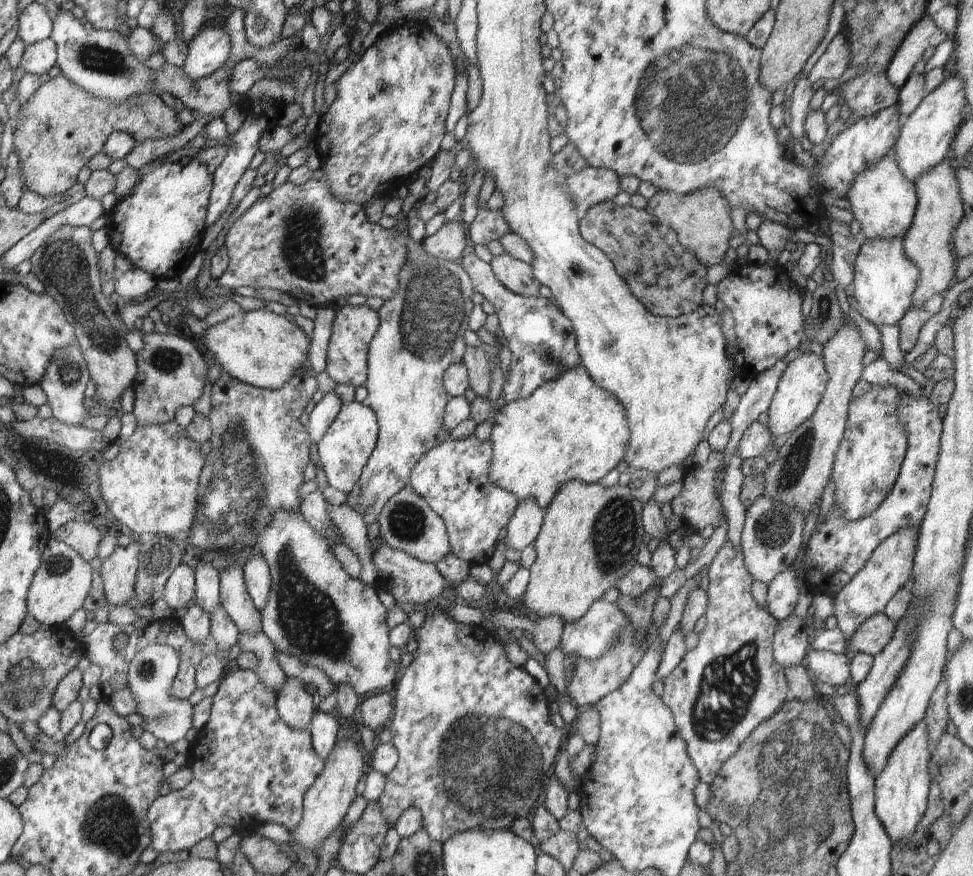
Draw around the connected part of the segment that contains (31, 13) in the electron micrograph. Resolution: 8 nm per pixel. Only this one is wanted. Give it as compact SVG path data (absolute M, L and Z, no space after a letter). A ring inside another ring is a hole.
M33 1L19 11L17 35L26 45L34 44L44 39L50 39L53 31L53 20L43 4Z

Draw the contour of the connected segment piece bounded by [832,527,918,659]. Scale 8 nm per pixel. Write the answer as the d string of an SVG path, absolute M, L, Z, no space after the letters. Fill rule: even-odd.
M918 527L916 529L900 529L897 533L889 536L874 550L862 570L855 574L854 578L834 596L832 614L836 617L837 628L844 635L846 641L844 653L850 659L857 653L851 643L854 633L871 616L883 613L891 598L913 574L917 538Z

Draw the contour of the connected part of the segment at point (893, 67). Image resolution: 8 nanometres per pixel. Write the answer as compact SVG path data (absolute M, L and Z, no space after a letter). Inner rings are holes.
M927 15L917 20L900 43L888 65L888 80L896 88L901 89L926 49L936 48L946 39L948 35L936 26L930 16Z

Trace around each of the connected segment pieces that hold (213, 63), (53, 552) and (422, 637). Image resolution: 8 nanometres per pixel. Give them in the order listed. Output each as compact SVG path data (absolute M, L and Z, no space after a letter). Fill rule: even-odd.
M206 25L202 30L188 43L188 53L185 64L182 68L185 75L192 80L198 80L211 74L214 74L223 64L227 64L231 51L231 38L225 27L212 27Z
M50 538L41 554L41 563L34 573L27 594L28 615L44 627L58 627L74 611L83 608L92 584L94 570L76 550Z
M435 605L428 606L427 610L424 622L418 629L417 649L413 654L413 660L403 673L400 673L399 680L396 680L395 683L394 714L392 714L392 724L390 724L389 730L392 736L390 743L398 751L399 759L394 770L386 775L386 785L379 797L379 802L390 828L394 826L398 817L408 807L418 807L423 816L423 829L432 840L443 844L453 834L472 830L472 828L481 828L481 830L487 831L490 829L510 829L517 816L525 816L530 809L530 812L534 812L534 807L538 806L536 800L538 800L542 790L545 790L546 778L544 776L554 764L568 733L552 724L549 711L550 698L548 698L544 688L528 674L524 667L520 668L510 662L505 648L494 637L492 631L479 625L462 625L450 619L445 612ZM428 716L436 718L434 726L430 726L426 722Z

